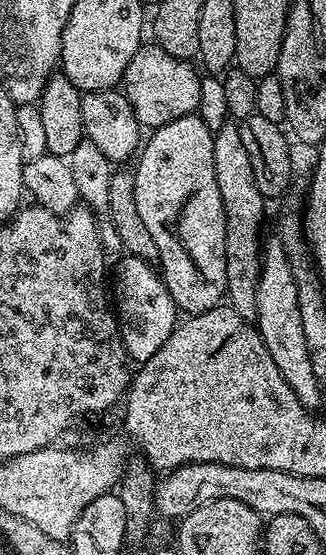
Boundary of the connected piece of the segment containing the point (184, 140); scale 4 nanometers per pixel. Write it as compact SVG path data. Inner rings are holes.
M197 115L189 117L181 117L180 119L172 119L172 123L164 123L158 129L153 130L145 138L144 144L141 146L140 152L137 154L136 162L138 166L133 166L134 185L148 185L150 177L154 177L154 171L164 171L164 169L192 169L198 179L198 183L202 183L204 193L200 193L200 197L196 197L194 209L188 207L188 211L192 211L190 221L190 235L192 239L196 237L196 241L202 243L202 253L192 253L190 243L180 243L182 245L182 255L158 255L157 264L161 266L166 261L172 259L182 259L186 261L186 255L192 261L192 267L196 269L196 273L161 273L162 280L166 282L166 286L170 289L170 294L175 305L183 314L193 315L203 313L212 307L223 304L224 298L227 296L226 277L225 277L225 223L220 223L220 215L218 215L218 205L221 203L221 195L219 189L214 189L216 183L212 183L212 175L215 174L213 167L213 141L215 130L208 128L204 123L204 119ZM198 203L206 203L202 209L196 209ZM194 215L204 215L200 221L194 221Z

